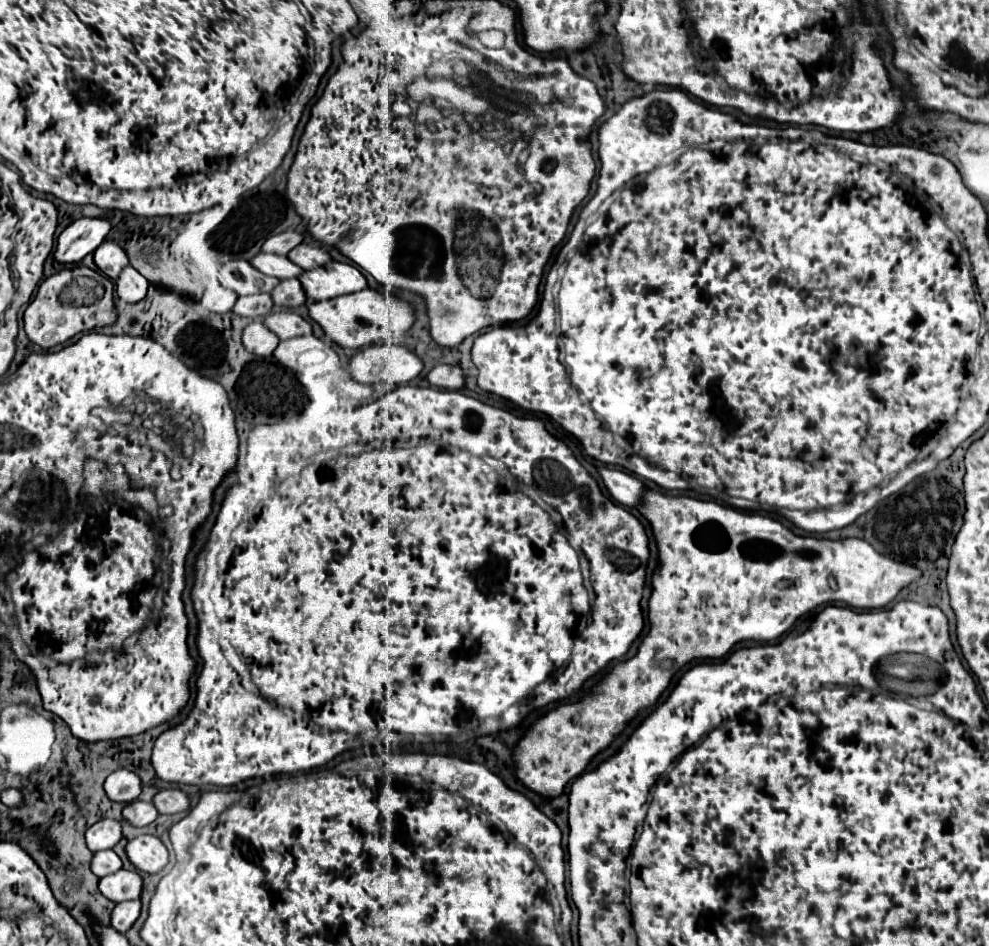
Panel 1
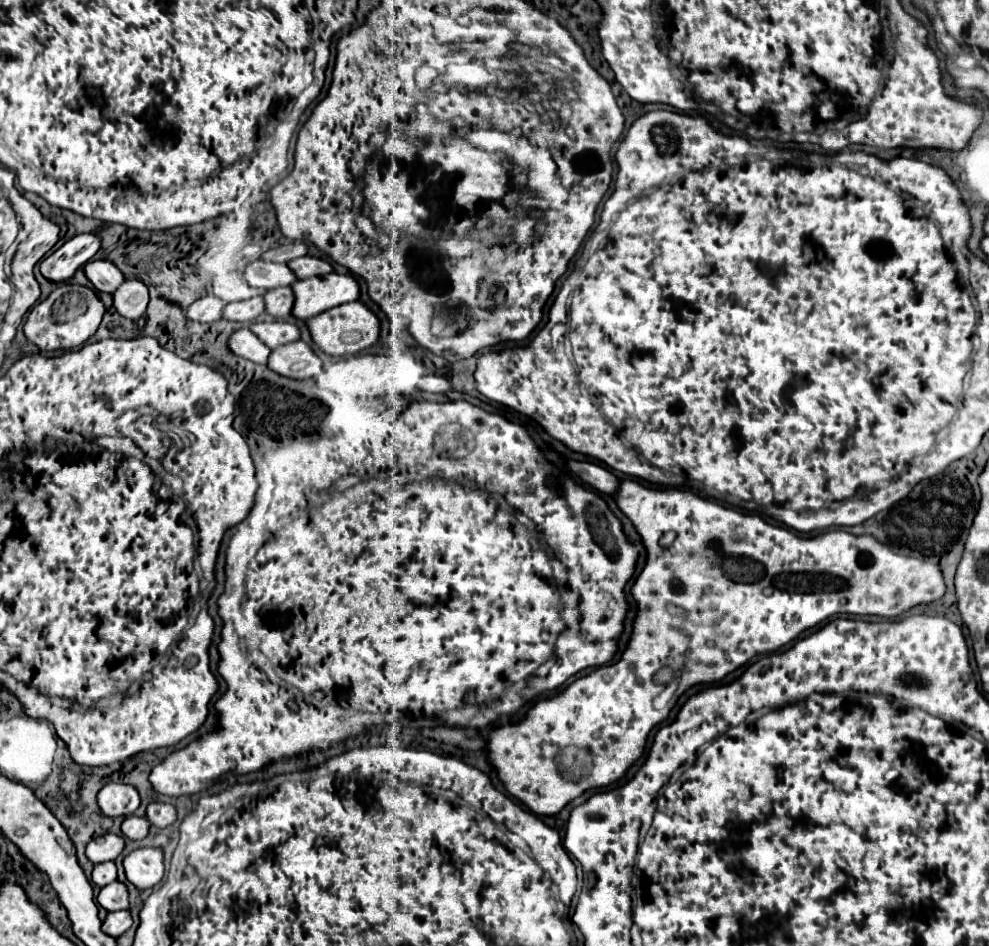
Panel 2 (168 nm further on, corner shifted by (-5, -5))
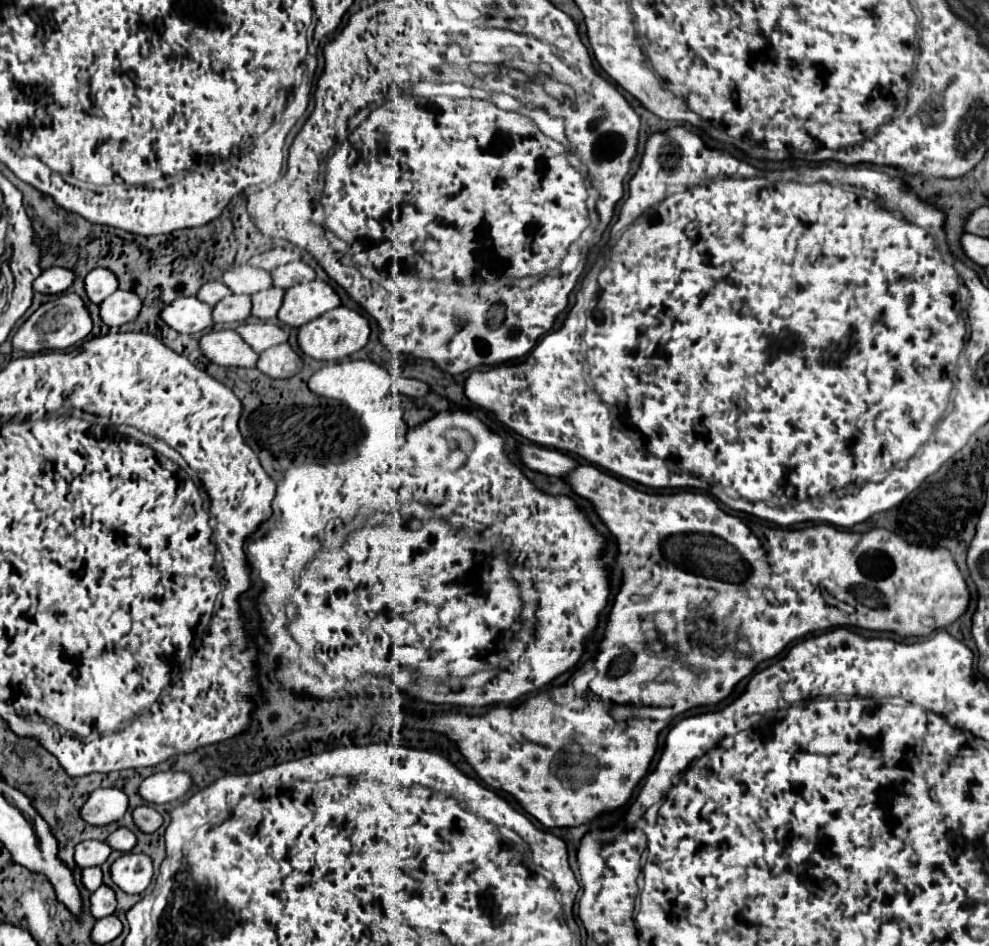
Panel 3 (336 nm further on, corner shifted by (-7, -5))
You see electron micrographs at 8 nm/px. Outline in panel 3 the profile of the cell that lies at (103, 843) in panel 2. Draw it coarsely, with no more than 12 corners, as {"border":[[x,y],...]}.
{"border":[[82,841],[74,859],[86,869],[102,865],[112,853],[104,841]]}

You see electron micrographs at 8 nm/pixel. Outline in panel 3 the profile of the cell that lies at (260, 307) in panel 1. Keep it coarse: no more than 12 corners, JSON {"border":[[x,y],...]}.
{"border":[[228,295],[214,305],[214,323],[250,317],[250,295]]}

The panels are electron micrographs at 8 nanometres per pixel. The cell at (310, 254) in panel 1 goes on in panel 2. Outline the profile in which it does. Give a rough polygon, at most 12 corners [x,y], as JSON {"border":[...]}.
{"border":[[310,255],[290,261],[296,279],[328,275],[330,263]]}

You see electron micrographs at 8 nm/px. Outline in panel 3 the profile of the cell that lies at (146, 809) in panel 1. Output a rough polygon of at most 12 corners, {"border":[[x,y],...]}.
{"border":[[116,829],[108,841],[112,849],[130,851],[136,845],[134,831]]}

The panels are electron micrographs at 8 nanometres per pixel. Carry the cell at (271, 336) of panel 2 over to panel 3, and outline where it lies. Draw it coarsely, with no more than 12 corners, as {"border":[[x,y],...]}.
{"border":[[244,323],[236,331],[256,353],[288,341],[274,323]]}

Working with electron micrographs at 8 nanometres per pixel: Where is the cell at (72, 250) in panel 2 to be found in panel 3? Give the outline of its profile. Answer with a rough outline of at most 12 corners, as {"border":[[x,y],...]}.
{"border":[[50,267],[34,291],[58,295],[74,281],[72,269]]}

